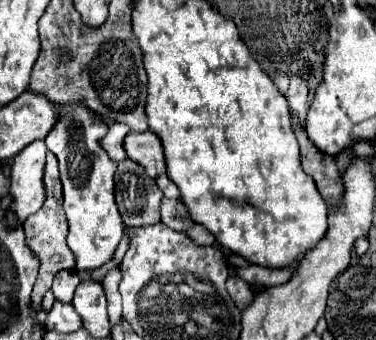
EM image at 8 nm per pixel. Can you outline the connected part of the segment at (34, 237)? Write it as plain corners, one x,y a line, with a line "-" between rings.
47,154
47,164
45,164
45,202
41,206
39,212
35,212
33,216
29,216
29,220
25,220
25,242
27,246
33,250
33,254
39,258
39,276
31,294
31,302
33,308
39,310
41,308
41,300
45,296
45,292
51,288
51,282
55,278
55,274
59,270
65,268
73,268
73,254
67,248
67,218
63,212
63,190
61,190
61,180
59,180
59,168
57,168
57,158
55,154

